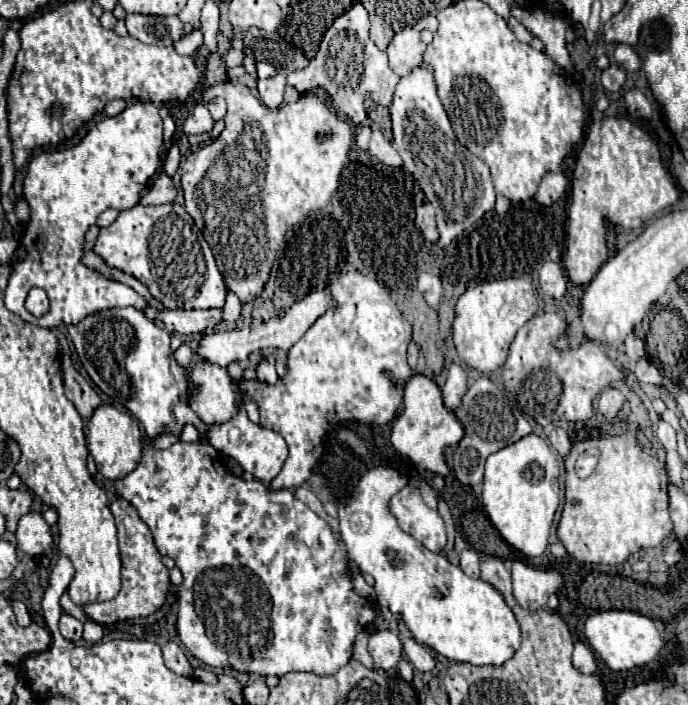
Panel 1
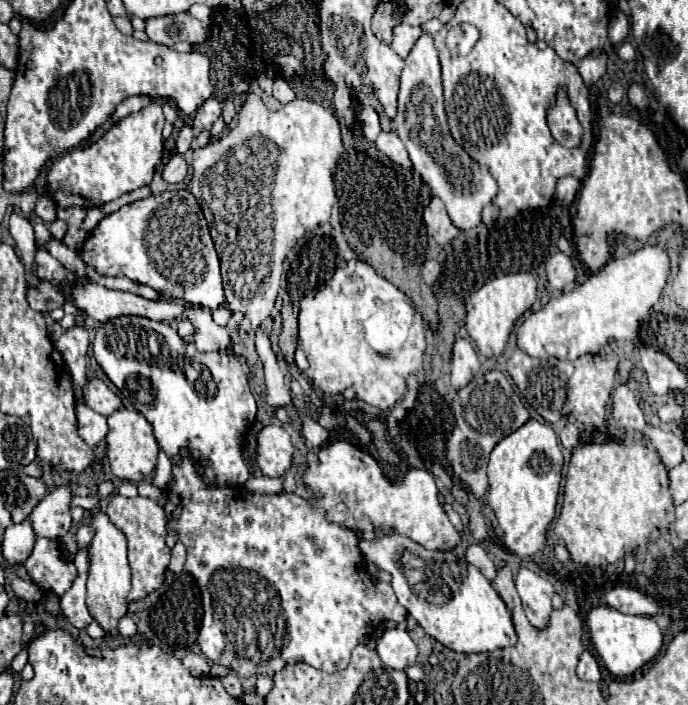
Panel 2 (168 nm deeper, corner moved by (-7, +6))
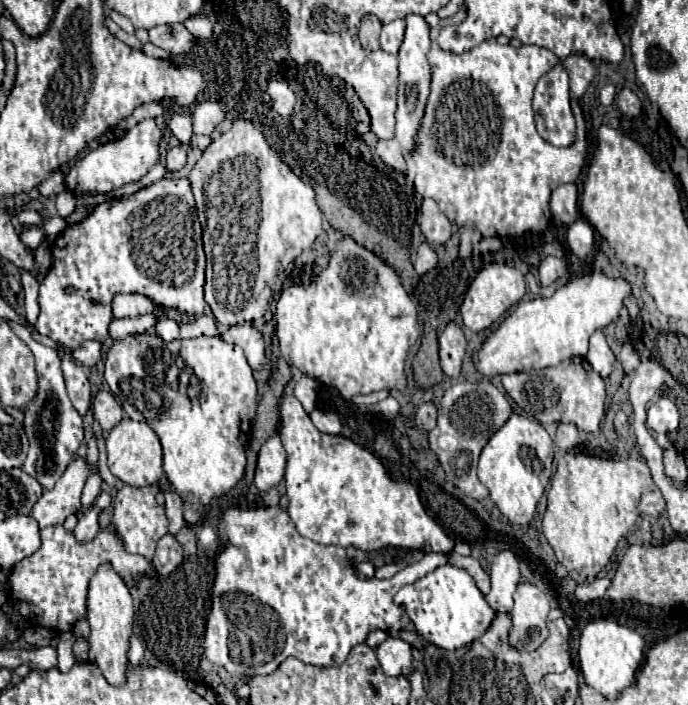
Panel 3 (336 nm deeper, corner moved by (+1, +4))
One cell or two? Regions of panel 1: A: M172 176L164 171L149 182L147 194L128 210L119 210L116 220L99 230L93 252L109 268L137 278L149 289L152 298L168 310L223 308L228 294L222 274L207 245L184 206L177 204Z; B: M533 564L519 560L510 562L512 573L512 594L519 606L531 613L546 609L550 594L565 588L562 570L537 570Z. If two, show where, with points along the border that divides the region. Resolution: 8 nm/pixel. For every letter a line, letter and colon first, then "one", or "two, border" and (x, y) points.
A: two, border (174, 202), (154, 205), (138, 203)
B: one

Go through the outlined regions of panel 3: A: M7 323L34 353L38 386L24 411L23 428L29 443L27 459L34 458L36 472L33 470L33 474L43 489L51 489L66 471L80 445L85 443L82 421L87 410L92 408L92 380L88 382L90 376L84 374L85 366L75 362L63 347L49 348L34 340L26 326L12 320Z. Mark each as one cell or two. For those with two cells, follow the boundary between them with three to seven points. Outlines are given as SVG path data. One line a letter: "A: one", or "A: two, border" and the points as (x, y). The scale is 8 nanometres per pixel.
A: two, border (57, 349), (66, 393), (71, 404), (83, 416)

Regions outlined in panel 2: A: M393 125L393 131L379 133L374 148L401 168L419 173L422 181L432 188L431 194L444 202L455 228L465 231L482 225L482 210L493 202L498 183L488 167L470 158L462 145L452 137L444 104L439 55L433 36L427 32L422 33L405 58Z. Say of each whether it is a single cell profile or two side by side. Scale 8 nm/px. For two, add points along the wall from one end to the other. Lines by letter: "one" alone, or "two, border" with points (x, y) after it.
A: two, border (394, 130), (408, 152), (412, 169)

